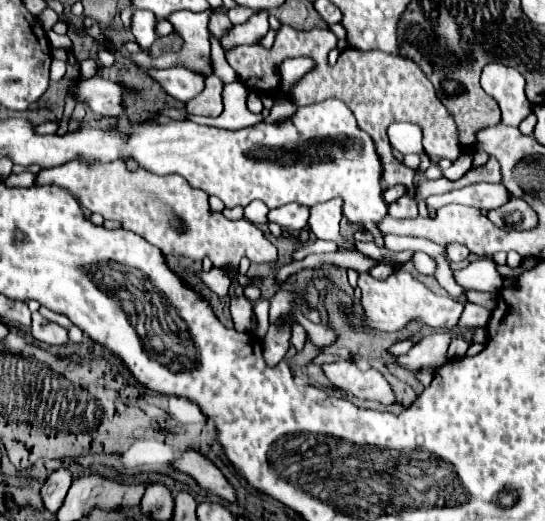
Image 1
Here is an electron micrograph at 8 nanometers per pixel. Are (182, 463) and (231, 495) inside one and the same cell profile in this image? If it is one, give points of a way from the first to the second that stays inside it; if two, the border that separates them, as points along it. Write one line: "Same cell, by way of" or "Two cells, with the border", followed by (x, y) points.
Same cell, by way of (226, 492)

